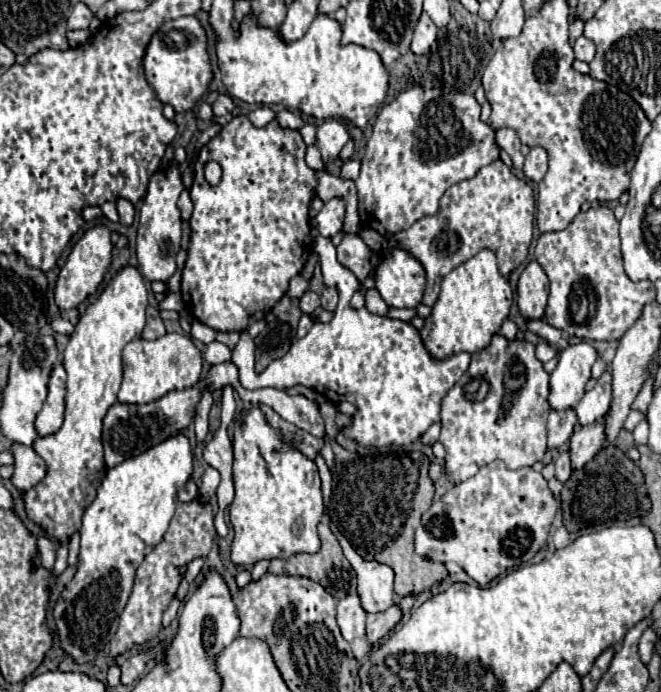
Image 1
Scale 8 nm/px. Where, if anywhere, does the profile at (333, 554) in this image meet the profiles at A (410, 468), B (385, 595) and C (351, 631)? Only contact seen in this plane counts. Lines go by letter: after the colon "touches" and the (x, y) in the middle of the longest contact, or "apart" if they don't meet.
A: touches (329, 522)
B: touches (349, 561)
C: touches (346, 595)

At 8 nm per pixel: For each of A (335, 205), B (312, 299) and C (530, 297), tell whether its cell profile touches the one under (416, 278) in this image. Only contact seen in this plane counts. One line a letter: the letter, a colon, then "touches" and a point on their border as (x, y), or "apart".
A: apart
B: apart
C: apart

